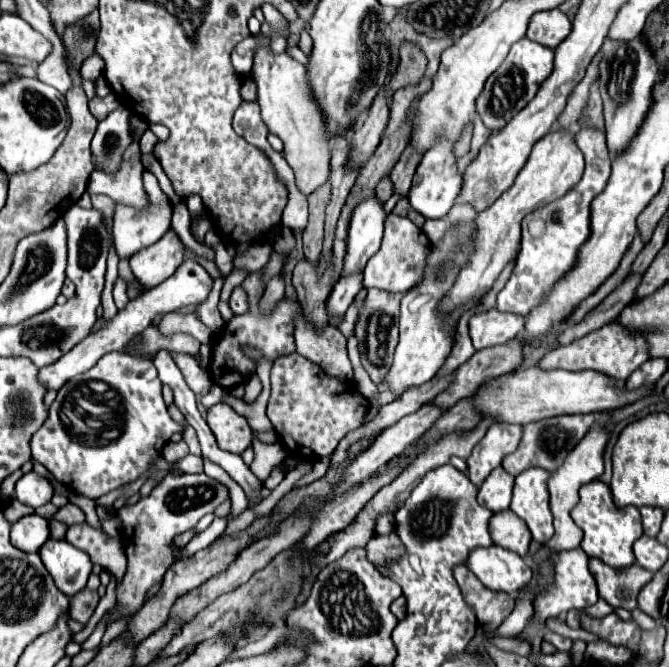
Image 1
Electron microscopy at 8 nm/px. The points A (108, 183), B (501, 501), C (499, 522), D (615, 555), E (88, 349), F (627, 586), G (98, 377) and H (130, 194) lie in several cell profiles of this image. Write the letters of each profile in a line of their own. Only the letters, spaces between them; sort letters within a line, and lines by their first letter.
A H
B
C
D
E
F
G

